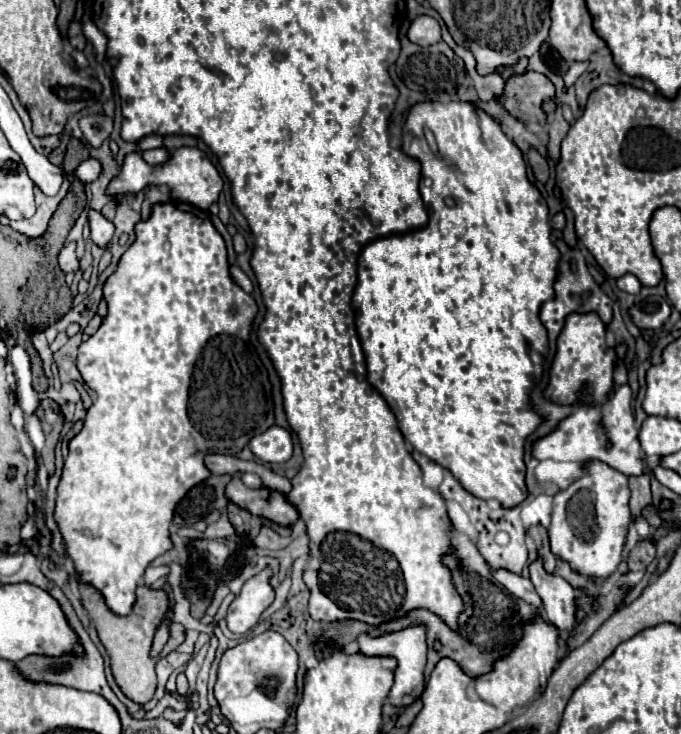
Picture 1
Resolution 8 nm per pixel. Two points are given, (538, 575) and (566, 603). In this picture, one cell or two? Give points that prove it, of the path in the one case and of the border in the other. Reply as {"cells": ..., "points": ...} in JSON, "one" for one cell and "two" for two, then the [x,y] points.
{"cells":"one","points":[[567,600]]}

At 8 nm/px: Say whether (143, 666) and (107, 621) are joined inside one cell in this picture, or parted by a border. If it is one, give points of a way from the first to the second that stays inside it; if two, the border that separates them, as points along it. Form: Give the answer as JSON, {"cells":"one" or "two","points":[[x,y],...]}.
{"cells":"one","points":[[125,645]]}

